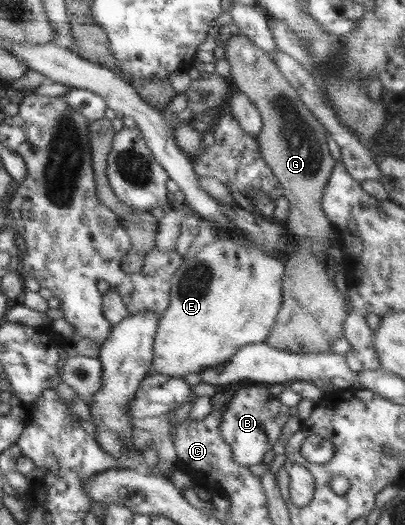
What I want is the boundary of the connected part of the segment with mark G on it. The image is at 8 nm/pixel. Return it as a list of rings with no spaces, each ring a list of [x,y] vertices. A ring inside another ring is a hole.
[[[233,34],[223,45],[227,51],[225,59],[230,66],[231,85],[248,97],[263,119],[263,128],[257,138],[259,150],[280,182],[282,195],[288,200],[285,223],[293,233],[293,249],[286,257],[282,278],[281,309],[265,343],[295,353],[327,353],[329,346],[343,336],[348,313],[327,268],[313,254],[331,249],[333,233],[332,223],[321,208],[321,197],[335,166],[327,146],[326,130],[279,72],[269,53],[241,34]]]

